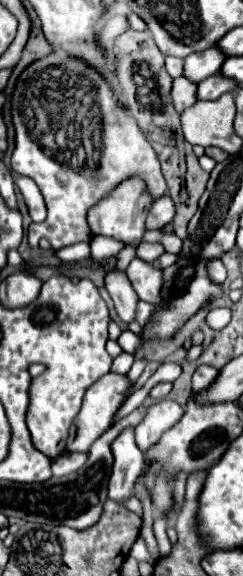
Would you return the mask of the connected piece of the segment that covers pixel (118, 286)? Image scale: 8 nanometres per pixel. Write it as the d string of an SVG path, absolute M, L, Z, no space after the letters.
M112 271L106 275L106 289L114 301L116 313L118 317L130 325L136 319L136 303L138 303L138 295L132 289L132 285L128 283L128 277L120 271Z

